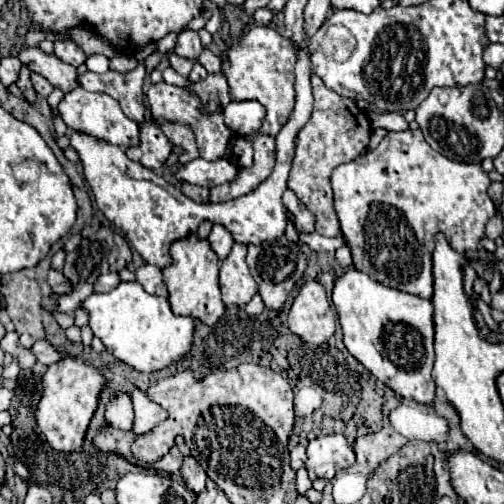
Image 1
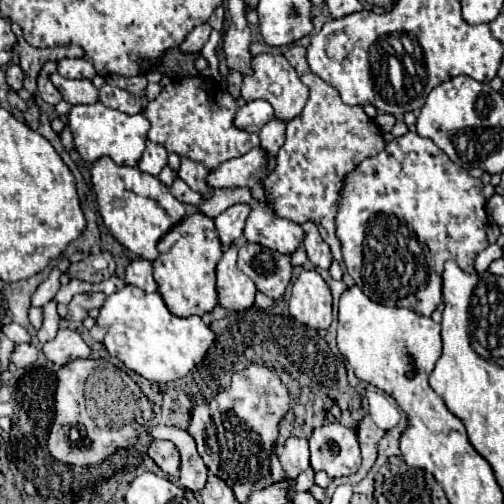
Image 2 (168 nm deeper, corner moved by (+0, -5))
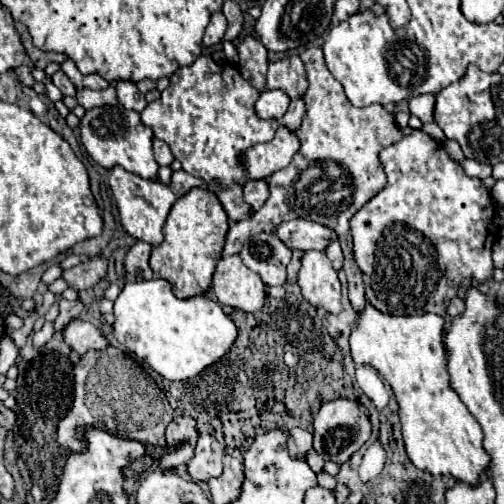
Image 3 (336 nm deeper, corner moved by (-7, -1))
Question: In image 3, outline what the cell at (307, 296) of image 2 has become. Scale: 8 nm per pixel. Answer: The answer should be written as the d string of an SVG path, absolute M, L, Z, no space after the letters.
M306 251L298 273L302 297L316 309L340 313L340 281L324 251Z

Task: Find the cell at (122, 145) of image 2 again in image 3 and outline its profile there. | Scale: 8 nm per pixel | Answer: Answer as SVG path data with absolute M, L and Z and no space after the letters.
M94 107L84 113L80 121L80 135L84 149L98 165L106 169L120 165L126 171L136 173L144 179L154 179L158 173L158 163L154 161L152 155L152 139L154 139L152 129L140 121L140 115L136 111L128 111L122 107L122 117L118 117L118 113L120 113L118 107Z

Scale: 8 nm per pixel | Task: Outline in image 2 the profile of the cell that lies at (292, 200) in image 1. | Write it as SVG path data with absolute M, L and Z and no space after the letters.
M307 221L303 225L307 237L305 237L305 251L307 251L307 257L309 261L315 265L315 267L321 267L321 269L329 269L331 261L333 261L333 255L331 255L331 249L327 243L323 243L321 235L319 235L319 229L315 223Z

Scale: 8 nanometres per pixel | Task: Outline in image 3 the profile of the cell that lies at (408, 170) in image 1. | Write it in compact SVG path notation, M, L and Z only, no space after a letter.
M416 129L408 137L380 151L388 183L350 221L354 259L364 275L366 299L392 315L446 315L446 303L458 293L462 279L492 279L492 245L498 239L494 227L496 205L480 179L468 177L460 163L450 159L444 143Z

